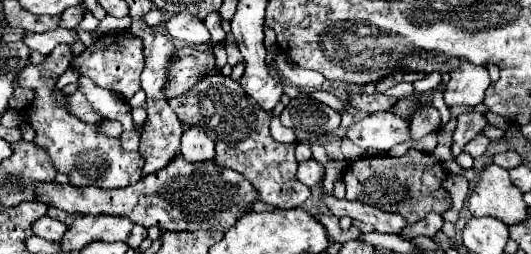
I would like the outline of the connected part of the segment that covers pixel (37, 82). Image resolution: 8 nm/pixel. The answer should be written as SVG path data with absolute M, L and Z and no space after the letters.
M68 44L56 46L42 64L28 64L16 76L16 86L34 90L34 100L28 108L28 122L36 132L34 144L48 152L56 172L70 178L70 184L80 186L100 186L100 188L124 188L136 184L142 178L144 156L140 152L124 152L120 138L106 136L96 124L86 124L66 108L66 94L56 90L58 78L66 72L72 62L72 52Z

